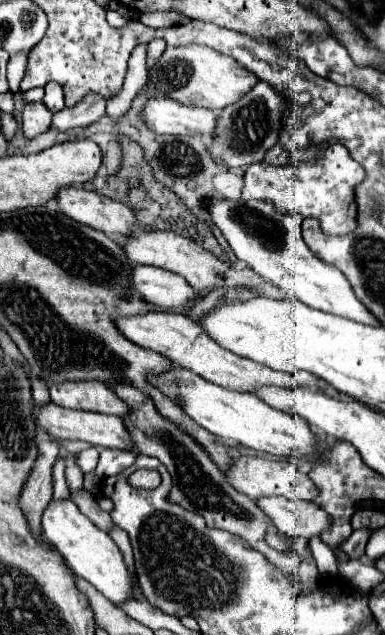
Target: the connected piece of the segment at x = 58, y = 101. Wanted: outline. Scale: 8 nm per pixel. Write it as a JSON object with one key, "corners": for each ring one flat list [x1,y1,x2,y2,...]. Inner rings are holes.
{"corners":[[47,84,47,86,45,86,45,98,43,98,43,104,45,104,53,114,65,108,63,90,59,88,59,84]]}

